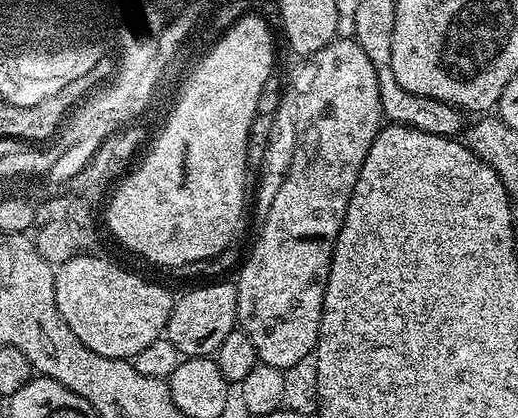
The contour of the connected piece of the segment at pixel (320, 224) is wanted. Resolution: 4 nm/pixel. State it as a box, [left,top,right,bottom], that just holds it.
[237,37,383,369]

